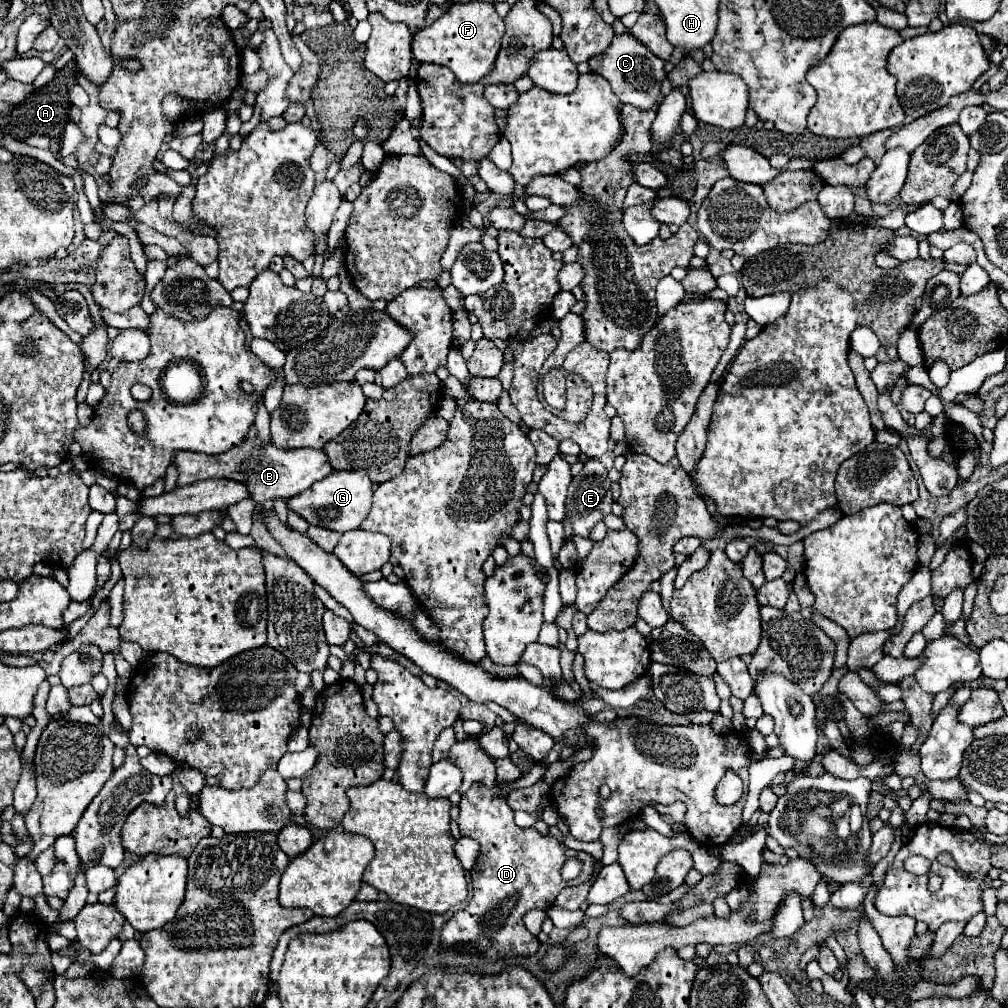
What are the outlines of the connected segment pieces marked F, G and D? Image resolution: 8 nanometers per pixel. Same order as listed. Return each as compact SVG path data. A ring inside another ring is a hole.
M457 3L431 27L425 27L413 35L411 51L413 59L417 59L419 63L445 65L461 83L477 83L477 79L483 79L487 73L491 73L503 35L505 21L497 15L493 3Z
M365 469L333 471L331 477L313 483L313 487L289 499L287 507L297 511L301 517L305 517L307 523L345 533L345 531L359 529L361 523L367 519L367 513L371 511L371 495L373 495L373 483Z
M495 785L491 789L485 787L471 787L461 795L459 803L459 816L456 820L461 835L471 837L479 841L481 853L477 857L475 867L471 869L471 885L473 885L473 899L469 905L461 911L457 911L443 927L441 931L441 943L443 945L459 945L467 951L479 951L485 953L487 957L509 957L509 955L533 955L539 949L539 939L533 937L525 925L523 925L523 915L531 909L547 909L553 905L555 897L563 887L569 885L581 885L589 879L593 871L593 857L585 851L573 851L567 849L563 843L559 843L553 835L541 835L537 829L519 829L513 825L513 811L507 807L505 797L501 795L503 785ZM567 857L579 857L583 861L581 875L575 881L563 881L561 879L561 867Z

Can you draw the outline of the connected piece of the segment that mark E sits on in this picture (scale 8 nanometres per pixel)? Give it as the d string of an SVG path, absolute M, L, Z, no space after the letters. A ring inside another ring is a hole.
M597 459L585 461L583 471L577 477L573 477L569 495L565 501L565 517L569 519L573 535L589 539L593 527L597 523L601 523L605 519L605 515L611 513L611 505L613 505L613 499L611 499L611 481L607 479L607 469Z

